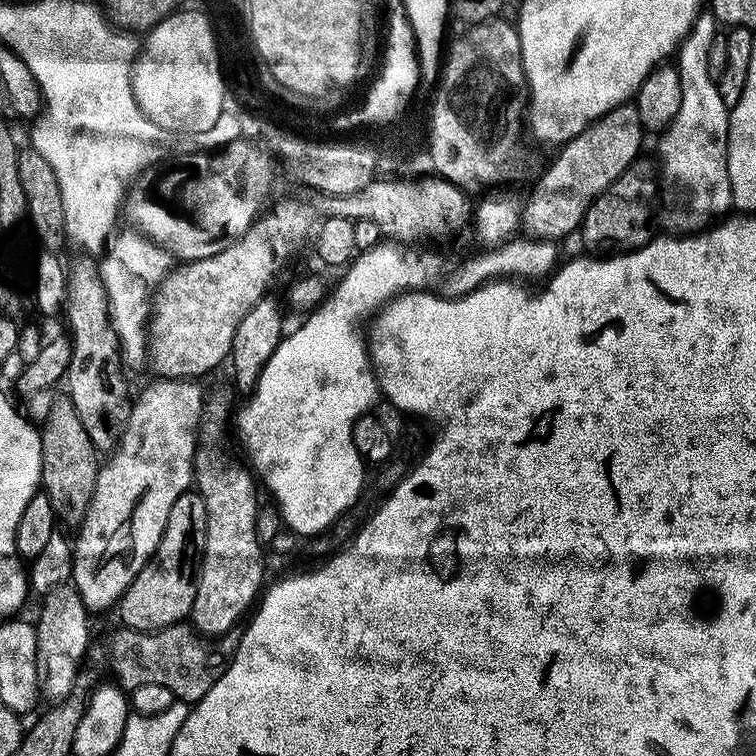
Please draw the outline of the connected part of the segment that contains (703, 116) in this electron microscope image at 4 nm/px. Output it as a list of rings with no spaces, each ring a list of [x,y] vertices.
[[[701,11],[674,53],[674,67],[682,82],[682,107],[674,122],[664,129],[658,159],[658,220],[672,234],[695,234],[727,217],[733,211],[732,187],[728,173],[728,118],[730,110],[720,93],[717,80],[709,73],[710,44],[718,33],[718,21],[711,11]]]

